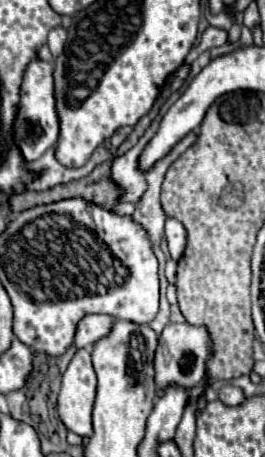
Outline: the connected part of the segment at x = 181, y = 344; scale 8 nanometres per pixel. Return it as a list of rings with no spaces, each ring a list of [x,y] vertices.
[[[169,323],[159,337],[159,347],[155,353],[155,381],[161,389],[169,385],[191,389],[207,373],[207,359],[211,359],[211,335],[207,335],[205,327],[191,327],[189,323]]]

